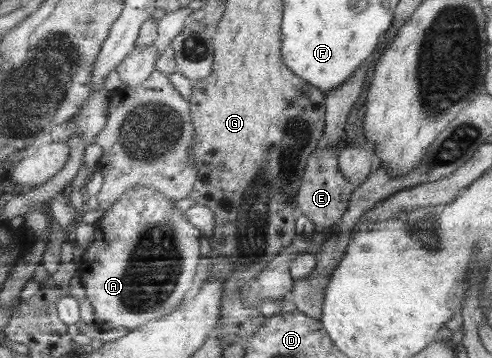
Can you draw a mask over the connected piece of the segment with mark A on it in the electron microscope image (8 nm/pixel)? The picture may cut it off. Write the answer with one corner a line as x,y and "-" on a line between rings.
137,186
121,197
96,227
95,243
87,250
85,263
80,270
83,287
96,311
96,328
111,331
122,327
133,332
178,311
187,293
192,293
191,283
199,263
201,233
183,217
183,211
175,206
175,200
155,188

